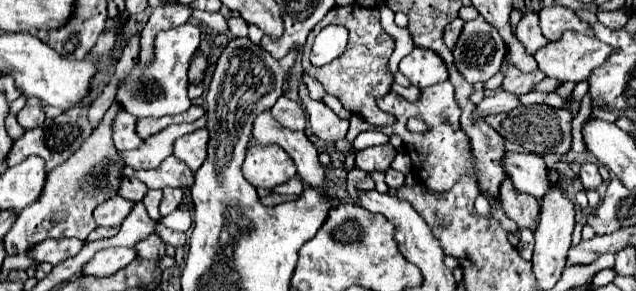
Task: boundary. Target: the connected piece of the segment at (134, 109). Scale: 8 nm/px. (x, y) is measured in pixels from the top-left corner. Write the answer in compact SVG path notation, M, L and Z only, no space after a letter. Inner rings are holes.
M181 24L169 30L163 30L155 36L153 40L153 58L147 66L141 66L139 62L133 66L133 70L125 76L123 82L117 86L115 102L129 114L137 118L161 118L169 114L181 114L191 106L191 100L187 96L187 70L189 70L189 60L193 52L199 46L199 28L193 24Z

